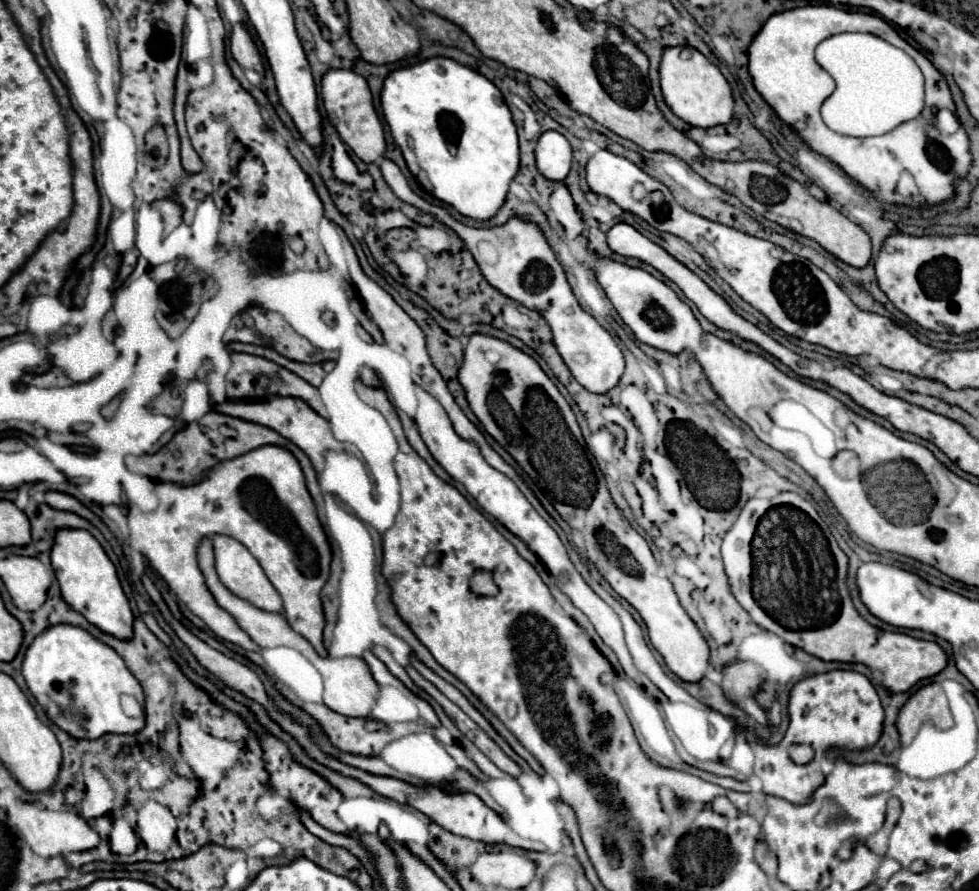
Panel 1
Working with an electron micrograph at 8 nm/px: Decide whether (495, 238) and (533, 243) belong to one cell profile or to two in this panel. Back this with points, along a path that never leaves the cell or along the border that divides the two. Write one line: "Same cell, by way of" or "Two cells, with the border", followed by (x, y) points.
Same cell, by way of (512, 250)

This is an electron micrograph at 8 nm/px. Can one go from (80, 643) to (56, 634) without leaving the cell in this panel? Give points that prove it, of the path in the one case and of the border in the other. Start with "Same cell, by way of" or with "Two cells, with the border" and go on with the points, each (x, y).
Same cell, by way of (68, 634)

